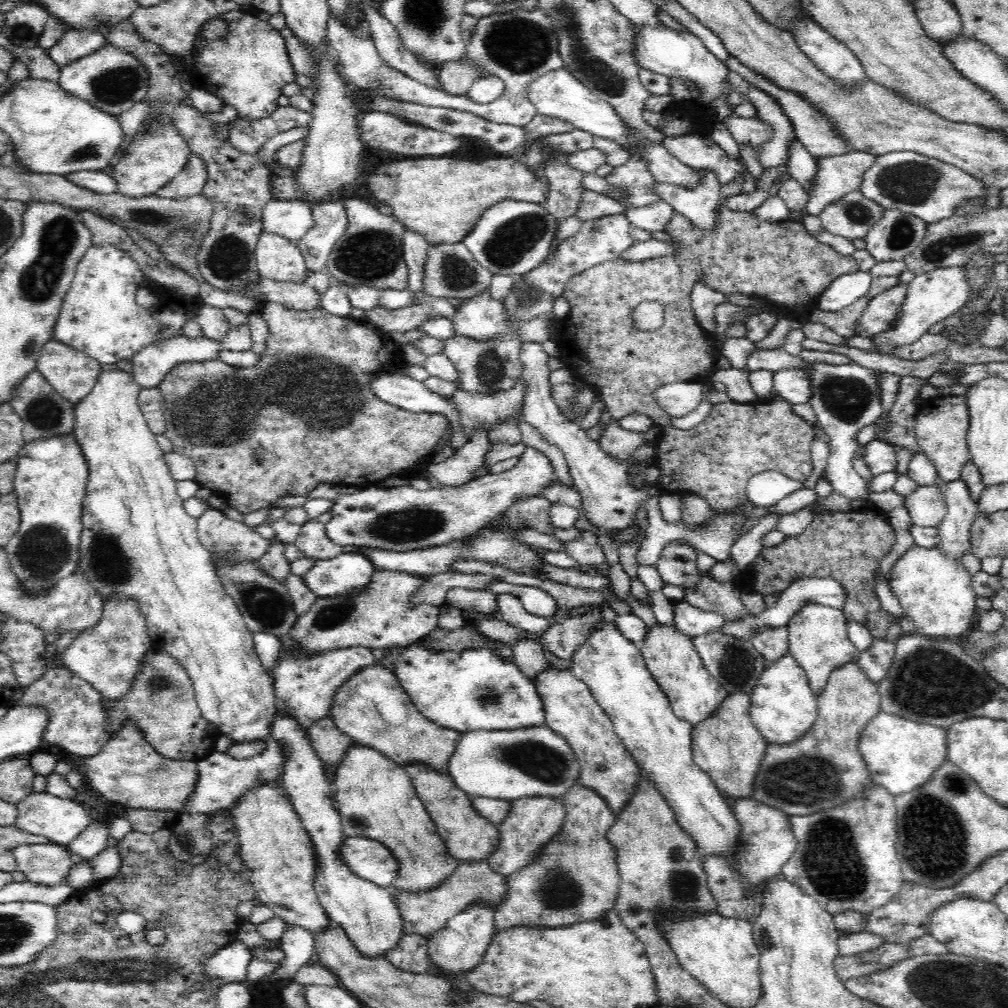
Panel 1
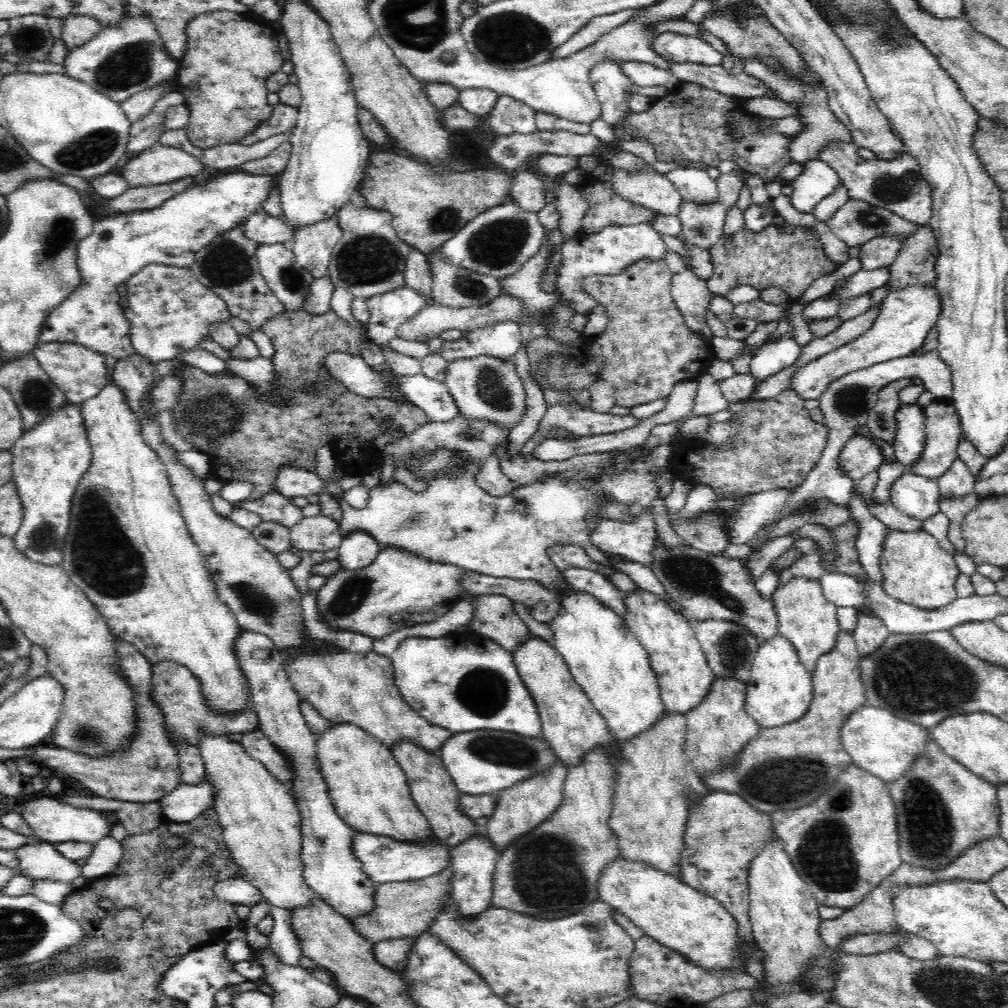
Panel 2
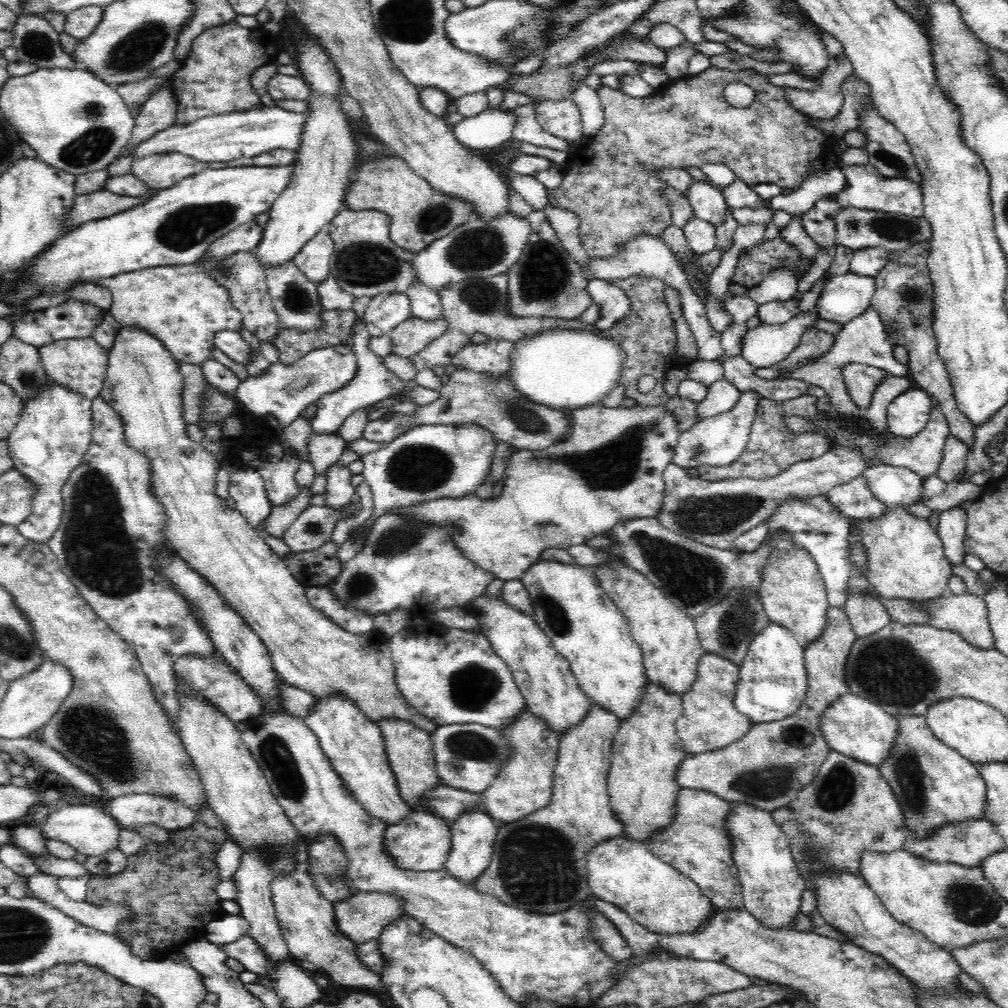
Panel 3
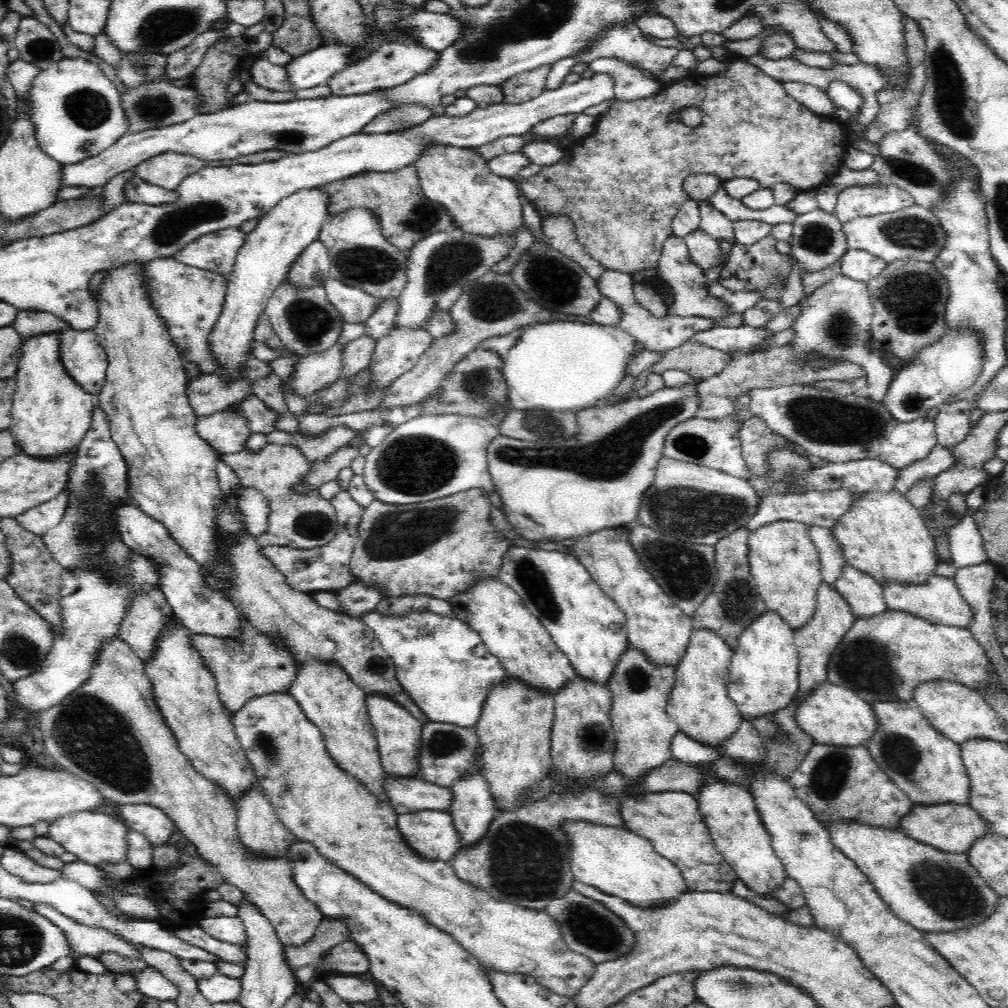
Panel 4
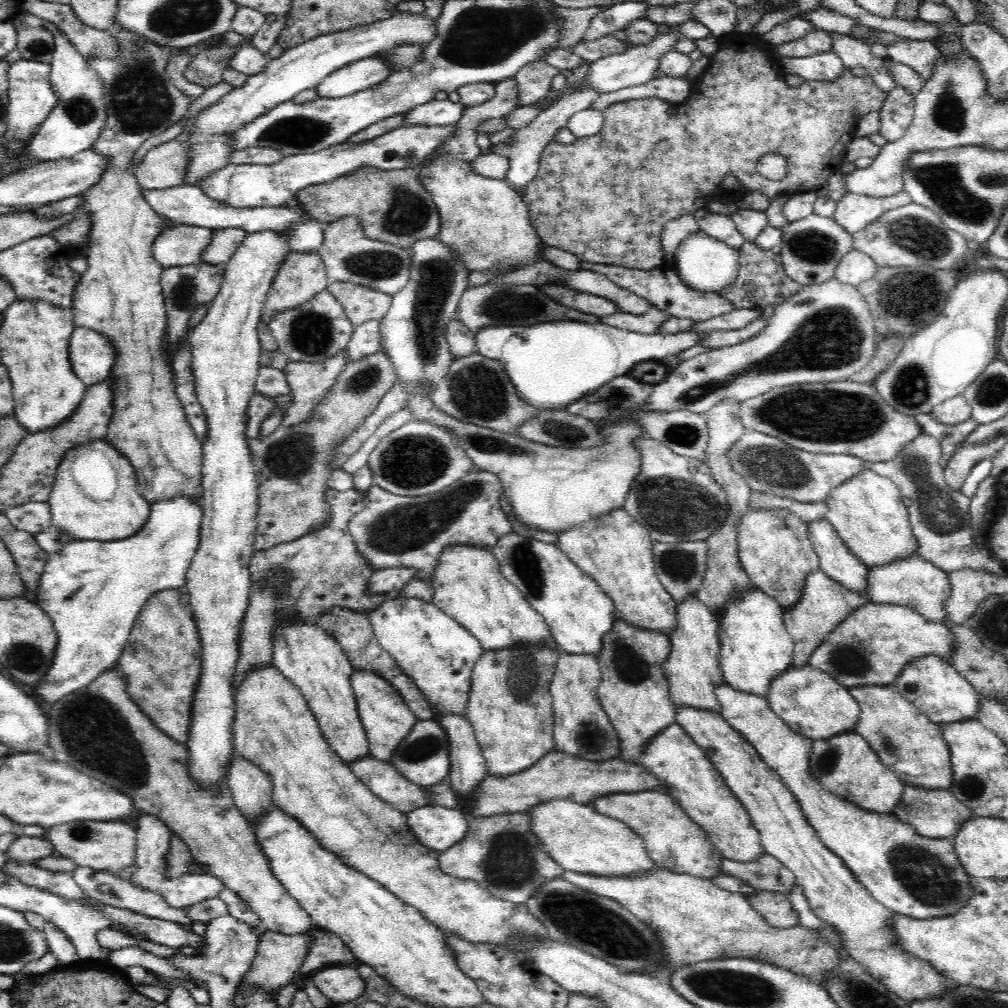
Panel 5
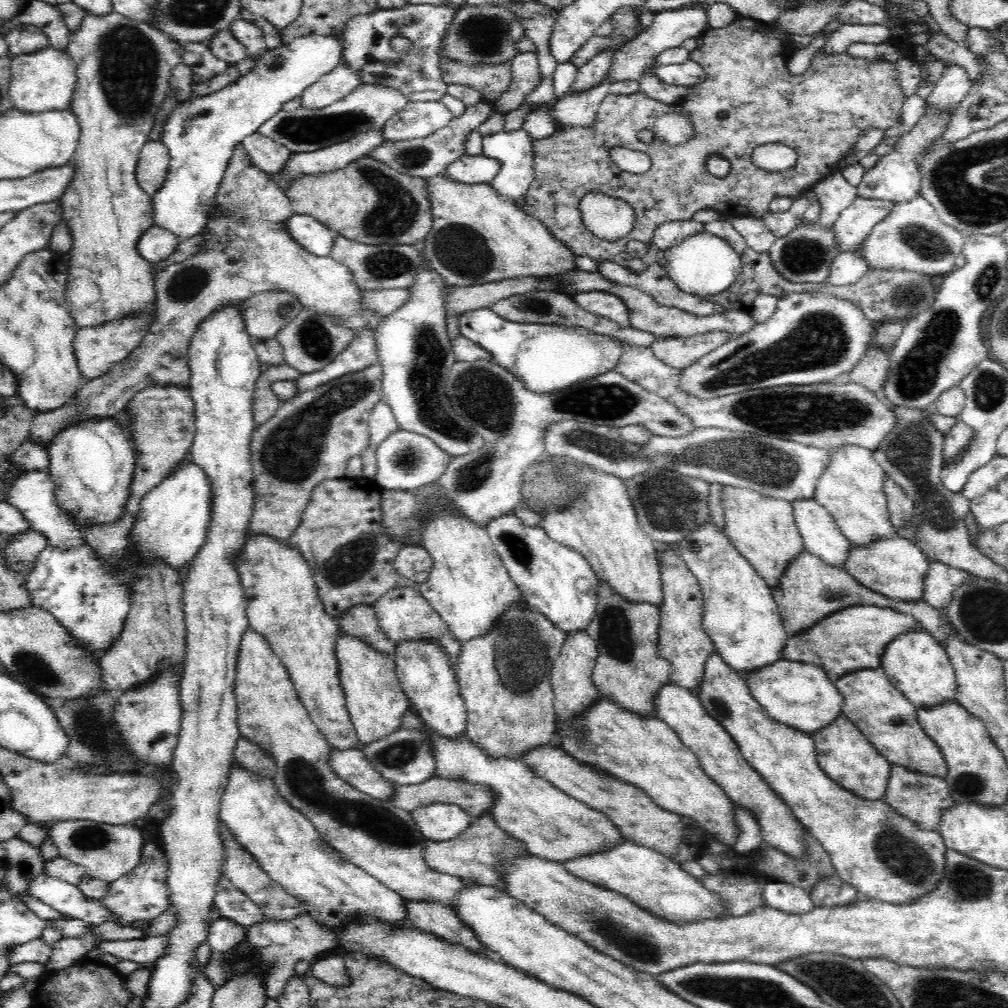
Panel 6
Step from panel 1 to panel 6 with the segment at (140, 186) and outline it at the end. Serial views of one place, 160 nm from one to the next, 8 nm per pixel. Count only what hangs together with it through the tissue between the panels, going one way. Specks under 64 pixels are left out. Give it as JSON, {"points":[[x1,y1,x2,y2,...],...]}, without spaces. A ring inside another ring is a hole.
{"points":[[148,141,140,148,136,180,149,195,162,188,170,169,170,152,162,141]]}

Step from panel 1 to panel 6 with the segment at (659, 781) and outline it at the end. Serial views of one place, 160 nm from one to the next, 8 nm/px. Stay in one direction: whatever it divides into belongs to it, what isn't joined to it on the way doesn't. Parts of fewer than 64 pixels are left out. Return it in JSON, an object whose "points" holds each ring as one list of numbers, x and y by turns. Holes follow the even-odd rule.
{"points":[[513,510,490,519,485,528,511,580,527,604,555,622,566,635,579,628,587,630,586,626,596,614,596,586,599,579,584,555,548,537,540,525,525,526]]}

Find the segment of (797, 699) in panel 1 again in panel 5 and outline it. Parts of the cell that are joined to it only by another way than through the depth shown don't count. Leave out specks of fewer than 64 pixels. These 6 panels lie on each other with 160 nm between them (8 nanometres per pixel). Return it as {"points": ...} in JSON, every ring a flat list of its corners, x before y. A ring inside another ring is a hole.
{"points":[[750,584,738,588,716,612,720,668,732,688,764,697,770,680,792,664,795,645,785,627,782,608,775,598]]}

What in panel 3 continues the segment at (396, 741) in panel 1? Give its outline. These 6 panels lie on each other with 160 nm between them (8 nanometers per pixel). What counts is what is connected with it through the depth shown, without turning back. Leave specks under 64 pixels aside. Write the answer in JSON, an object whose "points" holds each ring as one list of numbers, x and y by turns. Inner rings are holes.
{"points":[[118,321,118,323,120,323,120,328,118,328,118,334,114,336,112,348,108,350,107,370,103,382,103,389,99,396,120,415,120,419,122,419,122,423,124,423,124,441,126,441,128,446,132,447,132,449,140,451,144,457,148,458,148,463,150,463,150,493,154,493,154,497,163,504,164,515,167,519,165,521,165,541,168,544,168,547,172,547,174,551,184,558,184,561,188,563,190,569,196,570,196,573,200,573,210,585,214,585,216,590,220,593,221,598,228,604,231,604,232,608,240,614,246,621,246,624,261,639,264,646,266,646,268,653,270,653,272,666,277,671,277,674,282,676,288,684,291,684,296,688,301,688,302,690,307,690,315,697,341,692,352,698,353,702,356,703,356,706,374,722,380,720,380,718,384,718,384,716,386,718,388,718,388,716,393,716,394,718,409,720,416,726,423,728,423,730,427,730,429,733,432,732,432,730,436,730,437,724,418,712,410,703,408,703,404,698,404,695,400,692,400,689,397,687,395,681,395,667,393,666,390,649,388,648,388,640,385,636,382,636,382,633,376,630,372,630,366,635,350,633,350,631,342,628,339,624,336,624,331,618,328,618,325,614,316,610,307,599,304,585,300,585,298,580,296,580,288,571,286,564,283,562,283,558,270,549,270,546,247,524,246,521,243,520,242,514,240,514,238,510,230,508,227,505,226,500,218,496,215,488,217,485,217,472,221,466,221,460,213,455,211,451,208,451,202,443,194,442,194,440,187,435,188,422,186,422,183,417,182,391,184,379,180,372,180,362,169,353,169,350,162,344,162,341,158,340,153,334,149,334,149,332,146,332,139,326,124,326,121,322]]}

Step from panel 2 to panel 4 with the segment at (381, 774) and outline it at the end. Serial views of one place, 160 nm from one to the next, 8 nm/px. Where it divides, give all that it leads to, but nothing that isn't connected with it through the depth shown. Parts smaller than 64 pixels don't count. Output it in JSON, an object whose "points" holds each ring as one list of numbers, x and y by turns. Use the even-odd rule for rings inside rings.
{"points":[[323,658,296,661,296,674,290,682,289,692,320,729,328,752,337,765,362,782,369,792,386,801,386,793,382,789,385,770,380,764,376,737,366,709,366,692,339,664]]}

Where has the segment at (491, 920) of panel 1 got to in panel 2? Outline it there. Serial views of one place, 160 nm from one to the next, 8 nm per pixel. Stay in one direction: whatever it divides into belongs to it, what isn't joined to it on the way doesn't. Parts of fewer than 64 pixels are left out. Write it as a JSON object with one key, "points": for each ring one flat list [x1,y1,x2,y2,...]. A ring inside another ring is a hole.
{"points":[[472,834,466,840,462,840,460,844,452,846,450,853,450,886,451,898,457,906,457,910,462,914,478,914,478,912,486,911,491,904,492,898,492,880,494,880,494,870,497,860,499,859,499,851,493,845,487,834]]}

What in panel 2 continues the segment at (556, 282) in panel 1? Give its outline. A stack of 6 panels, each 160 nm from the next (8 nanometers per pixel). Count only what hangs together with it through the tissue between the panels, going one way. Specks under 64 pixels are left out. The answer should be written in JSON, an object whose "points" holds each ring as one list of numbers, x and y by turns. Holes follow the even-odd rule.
{"points":[[650,223,610,225,593,235,580,232,560,247,563,261,559,268,557,290,562,293,561,302,574,308,577,313,591,312,597,304,597,301,583,289,582,284,586,277,622,274,638,261,664,261,668,252,661,234]]}

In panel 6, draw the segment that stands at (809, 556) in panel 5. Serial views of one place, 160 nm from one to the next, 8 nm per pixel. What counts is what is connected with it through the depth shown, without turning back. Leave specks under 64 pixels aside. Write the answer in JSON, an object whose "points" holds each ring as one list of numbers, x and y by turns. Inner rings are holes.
{"points":[[731,484,722,485,720,496,728,539,768,586,776,588,794,556,805,549,792,504,784,499,768,497,757,490,738,488]]}

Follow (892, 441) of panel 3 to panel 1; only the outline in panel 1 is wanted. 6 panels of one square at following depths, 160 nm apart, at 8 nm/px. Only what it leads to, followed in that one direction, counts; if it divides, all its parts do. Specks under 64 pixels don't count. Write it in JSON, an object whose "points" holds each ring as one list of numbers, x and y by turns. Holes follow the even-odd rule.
{"points":[[938,395,936,397,924,398,917,409,914,433,919,448,923,450,938,473,936,484,950,482,961,478,962,466,971,458,969,446,967,445,967,432,970,419,968,418,968,407,964,395]]}

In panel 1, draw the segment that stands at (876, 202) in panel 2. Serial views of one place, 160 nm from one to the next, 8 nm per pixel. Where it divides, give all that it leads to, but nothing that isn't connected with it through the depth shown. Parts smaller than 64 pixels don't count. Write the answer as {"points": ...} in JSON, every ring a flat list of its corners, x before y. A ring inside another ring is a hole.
{"points":[[729,54,726,64,728,69,738,72,746,78,751,89,762,89,780,102,784,112,786,112,786,115,788,115,792,121,797,140,800,141,800,143,802,143,802,145,804,145,804,147,809,151,809,154,812,154,816,159,822,160,822,158,830,158,830,156,844,156,844,154,854,152,852,145,845,140,839,130,836,130,833,120,827,114,824,114,818,105,810,103,806,97,802,97,802,95,794,91,778,87,778,85,776,85,776,83,770,80,767,76,760,74,758,71,748,69,746,65,740,62,740,59,736,59,736,56,732,54],[909,151,886,154,886,173,864,176,860,191,885,209,898,209,930,224,950,218,954,208,964,204,968,198,986,196,988,187,956,166]]}

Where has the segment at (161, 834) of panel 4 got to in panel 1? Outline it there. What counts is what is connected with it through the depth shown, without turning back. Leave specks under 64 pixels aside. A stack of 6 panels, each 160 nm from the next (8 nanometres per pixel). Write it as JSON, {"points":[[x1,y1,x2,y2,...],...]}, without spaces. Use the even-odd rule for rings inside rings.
{"points":[[268,739,264,752,247,759,232,758,228,752,213,750,210,754,197,761,199,778,192,794,188,796,186,804,178,814,210,814,216,810,230,809,230,806,248,790,261,783,276,783,281,785,282,775,282,749,278,743]]}

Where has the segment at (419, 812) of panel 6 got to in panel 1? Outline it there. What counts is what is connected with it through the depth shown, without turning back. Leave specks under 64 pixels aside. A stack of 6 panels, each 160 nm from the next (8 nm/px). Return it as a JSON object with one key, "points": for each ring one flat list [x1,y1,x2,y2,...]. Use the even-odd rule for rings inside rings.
{"points":[[364,836,348,837,339,848,339,857,356,876,388,889,399,875,399,862,381,842]]}

